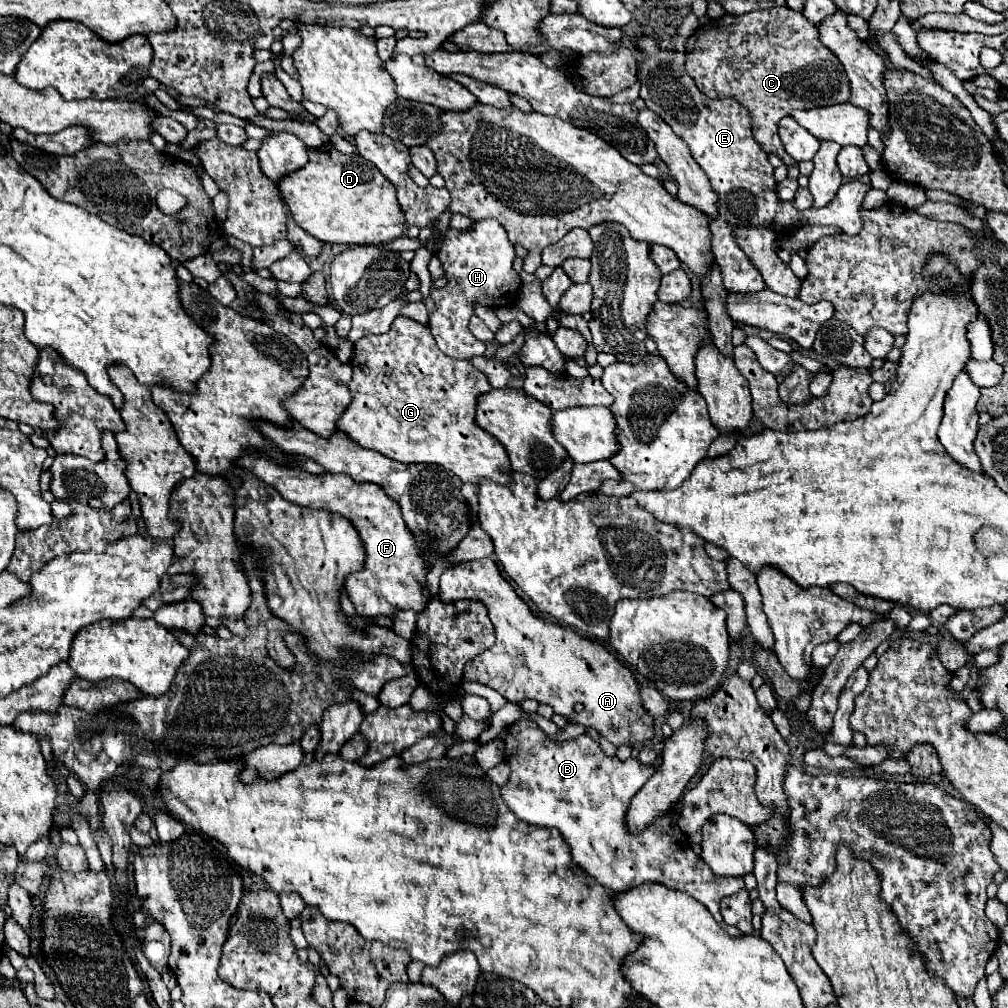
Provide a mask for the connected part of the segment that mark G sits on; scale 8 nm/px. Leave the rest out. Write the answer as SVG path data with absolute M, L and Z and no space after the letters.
M398 317L390 331L384 335L368 335L354 343L352 355L352 379L348 383L352 401L338 419L338 429L348 433L352 441L364 445L364 449L376 449L386 457L400 463L436 463L458 475L464 483L478 483L480 479L492 479L500 485L508 483L510 461L506 449L490 433L482 431L474 423L476 397L490 391L486 375L474 369L468 361L448 357L436 349L436 341L428 329L410 317Z

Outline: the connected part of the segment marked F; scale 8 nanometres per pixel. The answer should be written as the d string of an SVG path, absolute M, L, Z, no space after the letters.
M244 455L236 461L236 467L256 475L264 483L272 485L286 501L308 507L334 511L346 517L358 531L366 561L364 567L344 579L344 591L356 607L356 613L362 617L390 615L394 609L414 609L420 611L426 607L430 593L426 585L426 565L420 557L420 549L414 543L410 529L404 525L400 505L392 501L378 485L374 483L356 483L344 473L322 473L312 475L300 467L286 467L276 461Z

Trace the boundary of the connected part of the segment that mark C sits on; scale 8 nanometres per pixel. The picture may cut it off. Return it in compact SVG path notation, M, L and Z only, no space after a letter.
M772 7L750 11L744 15L722 15L698 27L686 41L686 73L692 75L696 87L710 99L736 99L752 117L752 133L756 143L766 153L776 153L784 165L796 165L796 161L784 151L778 137L778 121L788 117L792 111L828 107L844 103L850 97L850 81L840 65L838 57L820 43L818 29L802 15L792 9Z

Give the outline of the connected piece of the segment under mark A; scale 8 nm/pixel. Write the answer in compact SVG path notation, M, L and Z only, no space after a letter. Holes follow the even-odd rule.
M485 557L450 565L442 573L438 597L444 603L460 599L480 601L490 613L496 643L492 649L486 649L468 661L464 669L466 681L484 683L512 703L522 703L526 699L546 703L574 723L596 729L616 747L622 743L634 745L654 735L654 719L642 709L638 683L632 671L624 667L600 641L584 635L580 637L568 627L560 627L534 615L516 595L512 585L502 577L494 559ZM578 703L582 705L580 715L574 711Z

